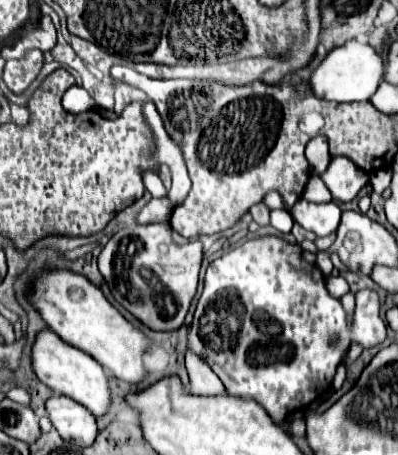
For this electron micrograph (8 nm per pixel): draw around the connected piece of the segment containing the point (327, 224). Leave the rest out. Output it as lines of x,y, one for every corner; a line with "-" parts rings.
299,199
291,207
293,219
307,231
313,231
317,237
325,237
337,231
341,209
335,201
329,203
309,203

